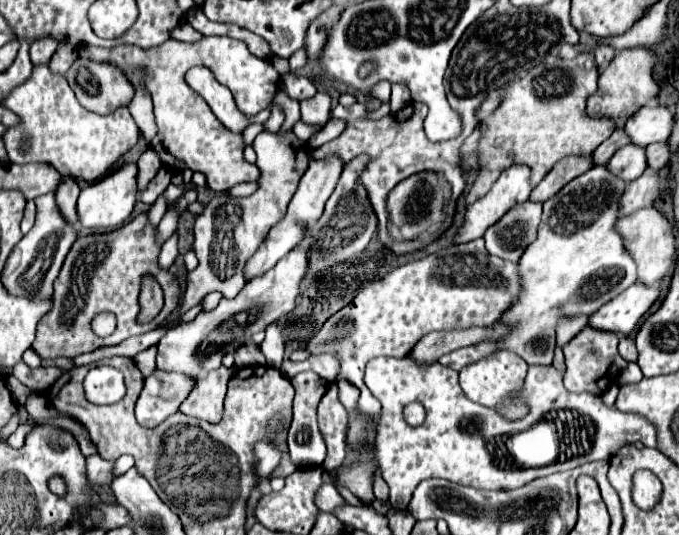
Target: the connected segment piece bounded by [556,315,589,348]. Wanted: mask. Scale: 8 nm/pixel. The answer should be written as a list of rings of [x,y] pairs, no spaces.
[[[585,315],[561,319],[561,323],[559,323],[559,327],[556,330],[557,345],[563,348],[569,342],[569,339],[573,339],[587,325],[587,319],[589,317],[585,317]]]

